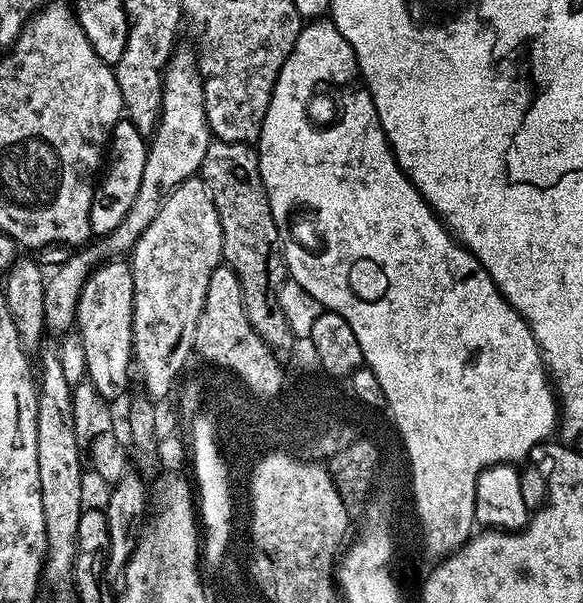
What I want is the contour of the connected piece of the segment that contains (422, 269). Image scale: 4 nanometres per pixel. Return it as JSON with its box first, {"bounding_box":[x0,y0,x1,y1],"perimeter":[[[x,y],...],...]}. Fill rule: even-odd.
{"bounding_box":[258,17,558,553],"perimeter":[[[321,17],[315,21],[305,22],[303,26],[301,26],[300,32],[298,33],[298,41],[294,41],[294,49],[290,53],[290,57],[286,57],[286,61],[278,73],[278,81],[274,85],[274,93],[270,97],[270,105],[266,109],[266,121],[262,125],[262,133],[260,134],[260,142],[258,144],[258,154],[260,156],[260,176],[264,182],[264,192],[268,194],[270,209],[272,210],[272,216],[274,217],[277,227],[281,229],[287,228],[292,210],[295,209],[296,203],[300,203],[302,205],[307,205],[307,207],[311,209],[314,218],[320,222],[320,231],[324,231],[324,236],[322,237],[324,248],[322,249],[320,259],[312,259],[312,255],[304,255],[304,251],[300,251],[300,247],[296,247],[296,243],[291,243],[289,239],[285,238],[282,243],[284,265],[287,274],[291,279],[298,281],[298,285],[302,285],[302,287],[306,289],[306,293],[310,293],[314,297],[314,301],[318,301],[324,311],[333,311],[338,314],[339,317],[344,317],[346,319],[347,324],[350,325],[350,329],[354,329],[358,348],[361,349],[362,359],[366,361],[367,367],[372,370],[376,377],[378,377],[378,385],[382,385],[386,411],[389,411],[389,413],[392,414],[391,422],[394,426],[398,429],[403,429],[404,439],[406,440],[406,449],[409,450],[413,456],[414,489],[410,493],[410,499],[413,504],[420,508],[420,515],[415,519],[415,522],[418,524],[418,527],[420,527],[421,537],[424,538],[424,545],[422,545],[423,550],[429,551],[430,553],[440,553],[442,548],[445,549],[445,551],[457,551],[458,548],[464,546],[474,534],[474,492],[478,489],[478,477],[481,473],[488,467],[504,464],[512,465],[517,462],[515,459],[526,458],[528,455],[526,446],[532,444],[534,439],[544,439],[551,431],[553,434],[553,432],[557,430],[558,395],[554,390],[553,384],[550,382],[550,376],[544,366],[543,358],[541,358],[540,347],[536,344],[534,333],[528,327],[527,321],[504,300],[504,294],[496,288],[493,279],[490,277],[490,273],[486,273],[484,266],[479,263],[468,250],[460,246],[452,232],[449,231],[447,226],[442,222],[440,216],[433,211],[432,206],[427,203],[425,199],[420,198],[420,191],[412,184],[412,180],[401,171],[398,161],[396,160],[396,154],[392,152],[392,146],[389,145],[388,138],[384,136],[380,118],[374,109],[374,101],[370,97],[367,87],[362,85],[360,66],[356,60],[354,49],[350,45],[350,41],[346,41],[346,37],[342,37],[342,33],[338,33],[336,24],[329,21],[327,18]]]}

